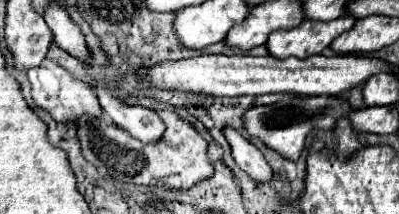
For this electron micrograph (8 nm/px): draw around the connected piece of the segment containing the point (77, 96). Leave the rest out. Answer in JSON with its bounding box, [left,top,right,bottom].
[27,59,103,123]

